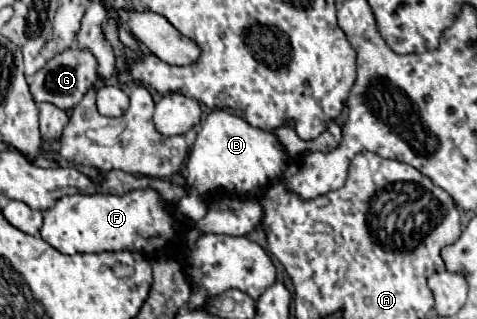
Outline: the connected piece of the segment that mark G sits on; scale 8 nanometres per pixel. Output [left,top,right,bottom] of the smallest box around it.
[31,47,97,109]

